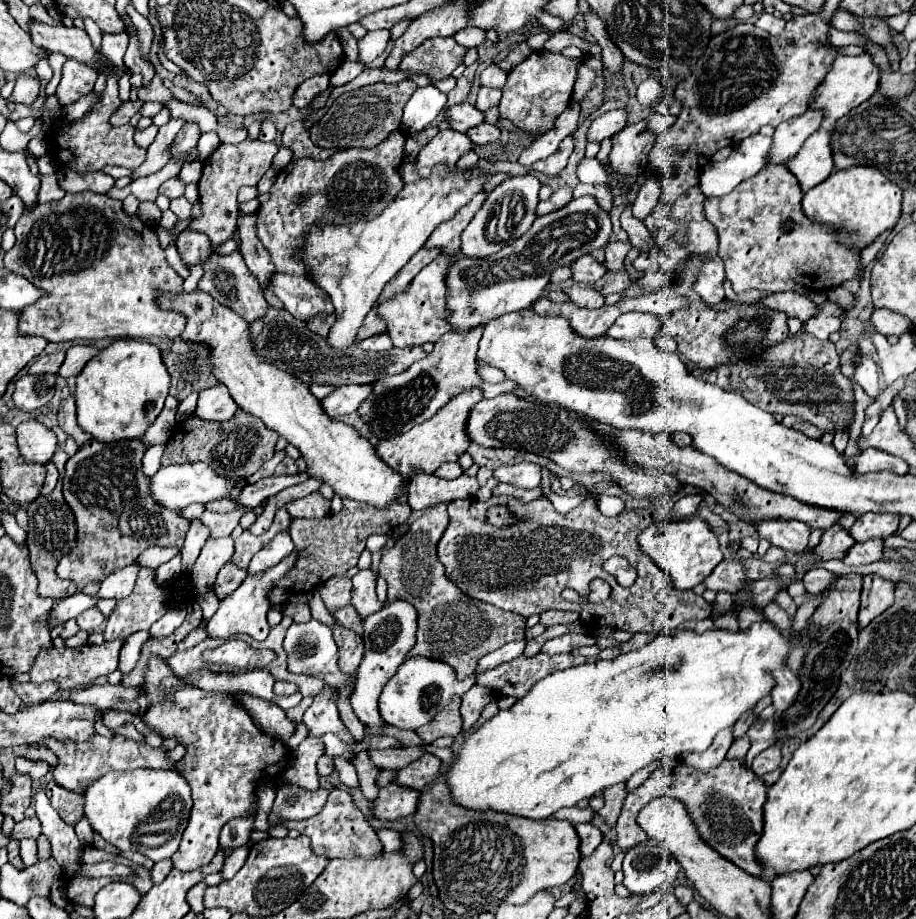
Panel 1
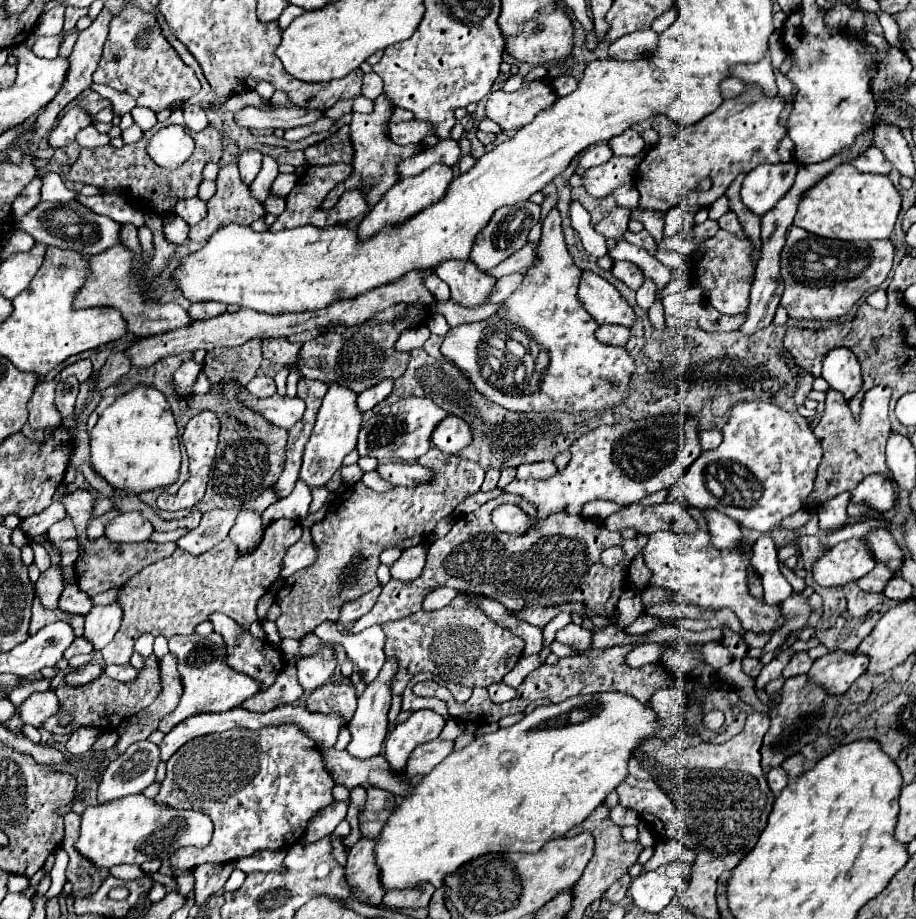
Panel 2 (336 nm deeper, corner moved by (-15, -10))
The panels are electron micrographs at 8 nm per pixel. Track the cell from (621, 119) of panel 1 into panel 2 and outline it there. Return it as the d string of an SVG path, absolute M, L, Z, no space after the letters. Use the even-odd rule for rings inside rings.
M607 143L593 145L593 147L589 147L589 149L585 149L585 151L583 151L581 161L579 161L579 169L581 169L581 171L577 171L577 173L583 173L583 169L587 169L587 167L601 165L601 163L609 161L611 157L613 157L613 153L611 153L611 149L609 149L609 145L607 145Z

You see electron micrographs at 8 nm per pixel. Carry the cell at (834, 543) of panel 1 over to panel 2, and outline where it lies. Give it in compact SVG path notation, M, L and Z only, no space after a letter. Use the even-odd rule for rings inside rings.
M877 563L875 569L871 573L867 573L863 579L857 581L857 585L863 589L863 591L869 591L869 593L881 593L887 579L891 579L895 573L891 573L883 563Z

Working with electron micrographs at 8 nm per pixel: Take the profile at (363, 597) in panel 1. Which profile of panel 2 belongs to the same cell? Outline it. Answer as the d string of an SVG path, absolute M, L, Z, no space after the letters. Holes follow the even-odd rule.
M385 659L385 665L381 667L375 681L367 683L365 691L359 695L357 711L347 725L347 729L351 731L351 743L347 745L349 755L355 755L359 759L379 755L381 745L383 745L385 735L387 735L387 725L389 725L387 711L389 711L389 705L391 705L391 679L395 679L395 671L397 671L397 659Z

